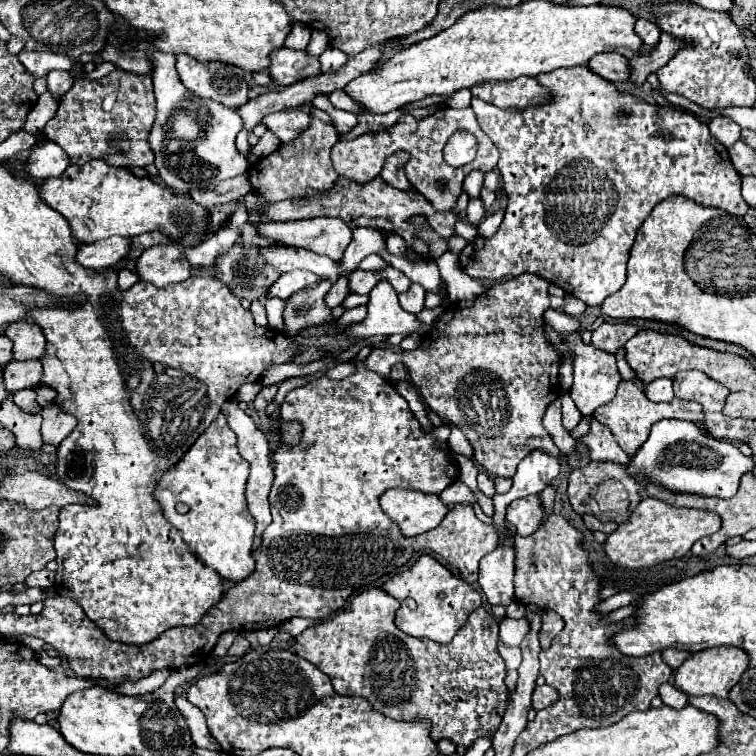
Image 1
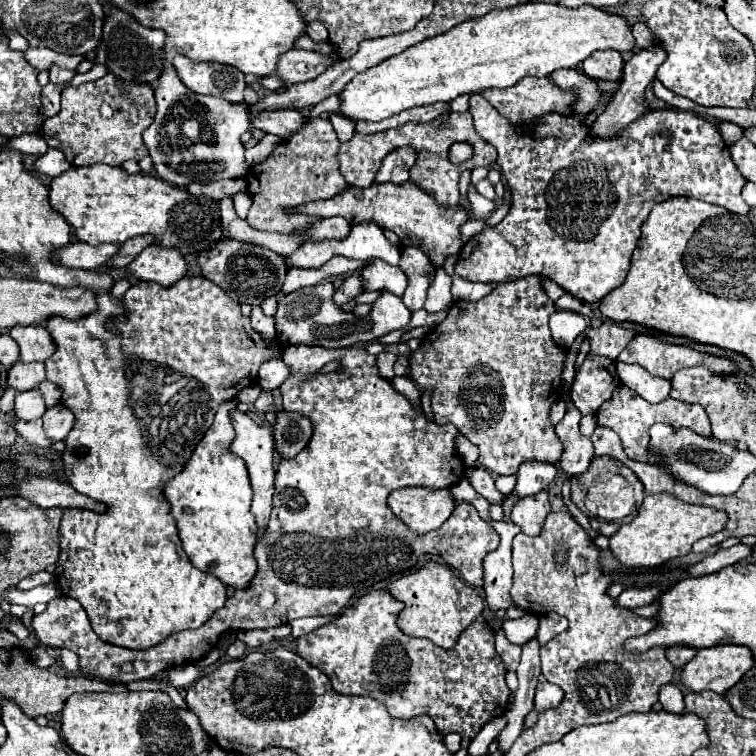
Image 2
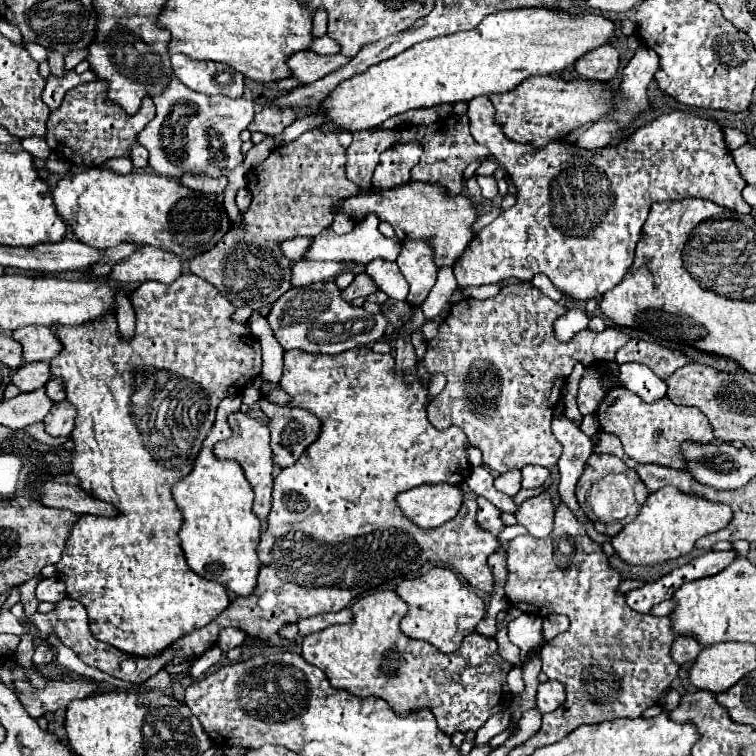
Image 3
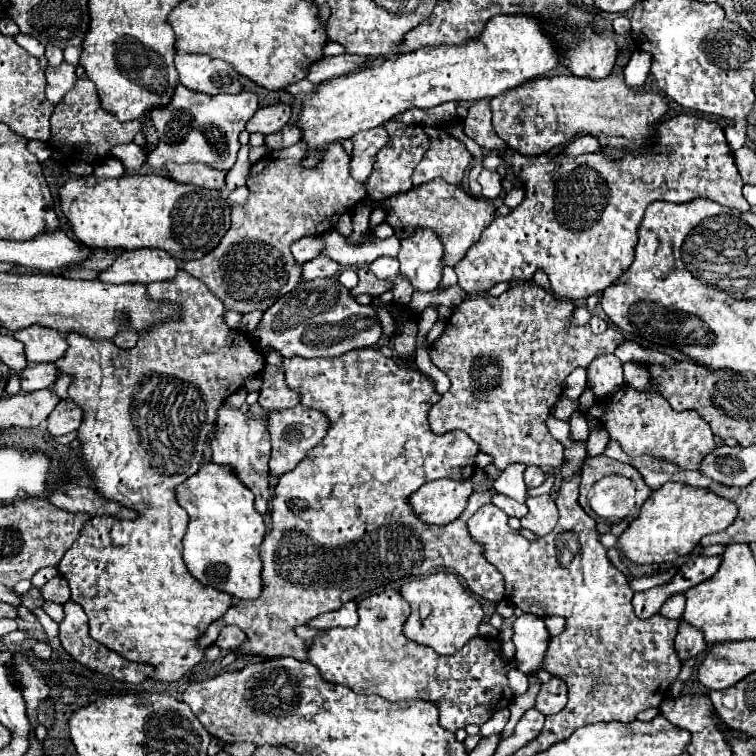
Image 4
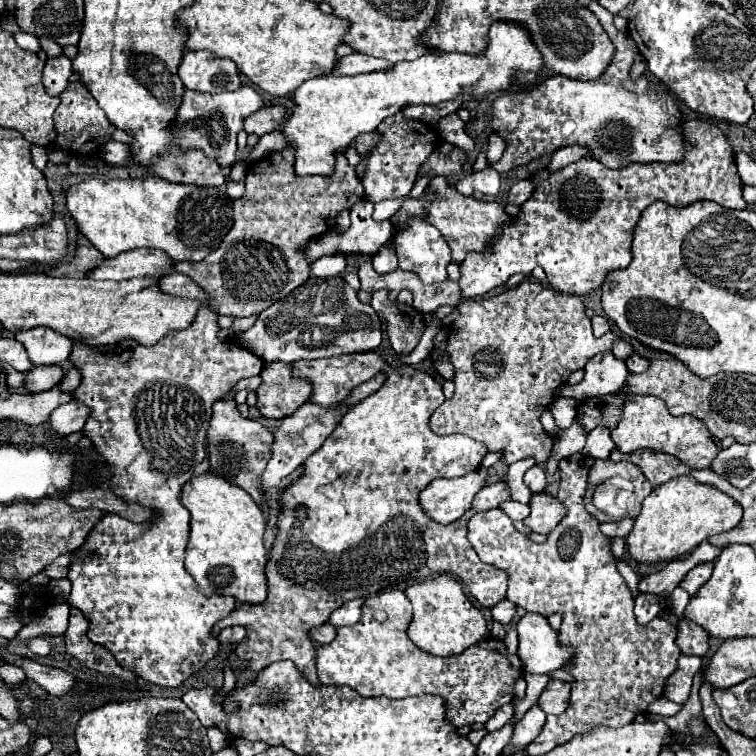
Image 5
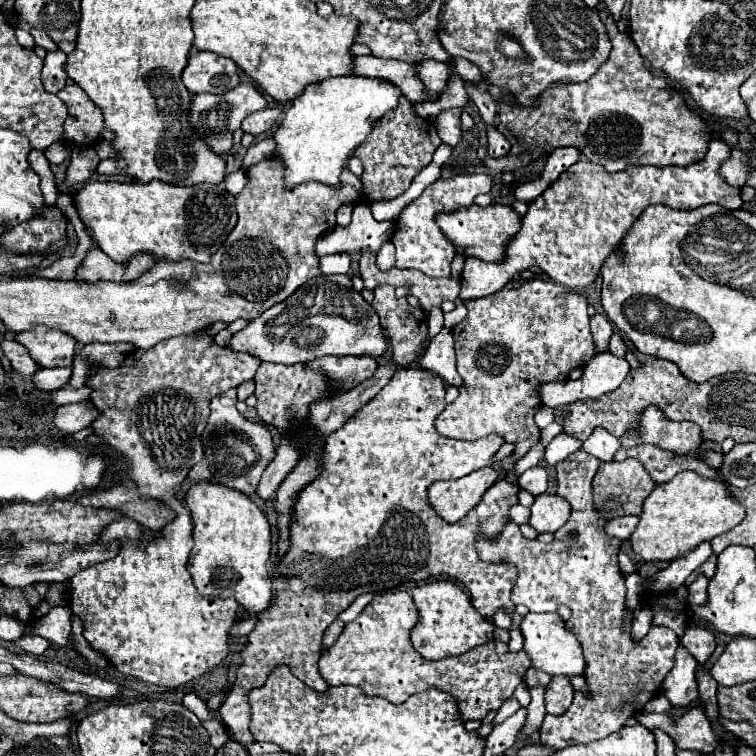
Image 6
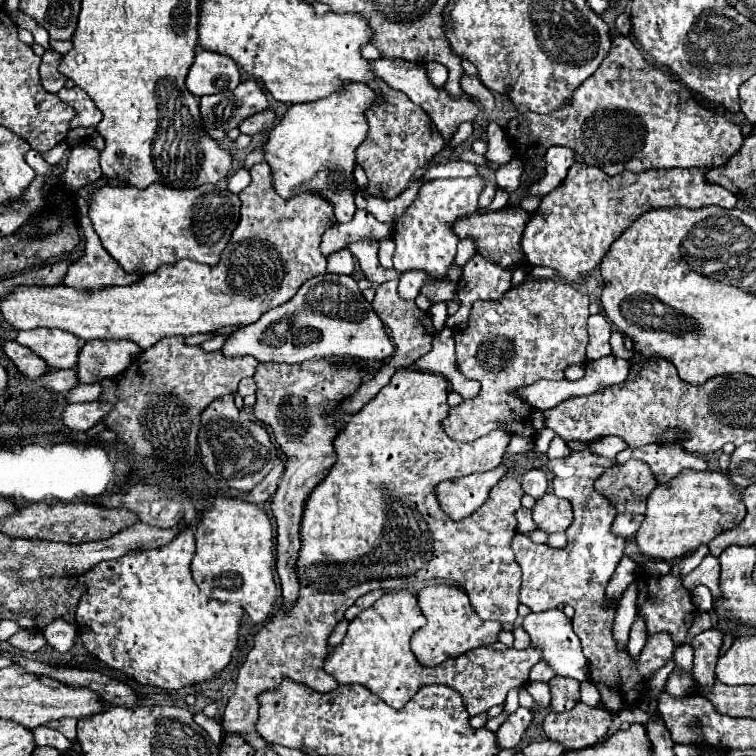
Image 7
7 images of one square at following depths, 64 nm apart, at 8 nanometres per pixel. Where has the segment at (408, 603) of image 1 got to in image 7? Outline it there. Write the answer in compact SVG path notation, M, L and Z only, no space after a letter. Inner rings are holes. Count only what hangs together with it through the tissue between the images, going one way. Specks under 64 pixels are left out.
M432 584L432 586L426 586L418 592L418 606L422 610L422 614L426 616L426 626L422 626L420 630L416 630L412 634L412 652L416 654L418 662L424 664L424 666L436 666L448 658L456 658L472 648L478 648L478 646L488 646L488 644L494 644L498 640L498 632L502 630L500 622L486 622L482 620L474 608L470 606L470 600L466 596L464 590L456 588L456 586L450 586L450 584Z

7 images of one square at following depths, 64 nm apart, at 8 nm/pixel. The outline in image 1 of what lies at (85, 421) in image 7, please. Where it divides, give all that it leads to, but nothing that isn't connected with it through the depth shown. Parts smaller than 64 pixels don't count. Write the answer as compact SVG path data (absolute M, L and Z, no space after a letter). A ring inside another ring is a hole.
M48 406L44 408L42 412L42 438L44 438L44 444L52 444L52 446L58 446L64 438L68 438L74 428L76 428L76 418L56 406Z

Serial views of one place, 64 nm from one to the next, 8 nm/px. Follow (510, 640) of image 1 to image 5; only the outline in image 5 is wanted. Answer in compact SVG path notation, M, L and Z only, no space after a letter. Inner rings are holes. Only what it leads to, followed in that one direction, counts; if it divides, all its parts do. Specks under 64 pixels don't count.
M524 614L518 624L518 656L524 674L548 674L570 660L572 650L560 648L558 632L540 614Z

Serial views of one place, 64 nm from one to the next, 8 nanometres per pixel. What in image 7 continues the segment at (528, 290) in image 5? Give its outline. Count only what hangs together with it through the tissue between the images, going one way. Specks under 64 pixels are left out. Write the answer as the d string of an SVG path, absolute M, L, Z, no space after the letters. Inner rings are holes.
M534 278L524 280L524 282L522 282L520 286L516 286L516 288L510 288L500 300L478 300L476 304L472 304L468 322L460 324L460 326L454 330L454 332L456 332L456 360L458 360L458 370L460 370L466 378L480 382L480 392L478 392L472 400L464 400L462 404L450 408L448 416L446 416L444 422L442 422L442 430L444 430L452 440L458 440L458 442L472 442L472 440L476 440L476 438L480 438L480 436L484 436L484 434L488 434L488 432L492 432L492 430L504 430L504 432L508 432L508 434L518 434L518 436L524 436L524 438L530 438L530 440L532 440L534 434L536 434L536 430L534 430L534 426L532 426L532 420L530 420L534 408L532 408L526 400L520 400L516 390L520 390L520 388L524 388L524 386L530 386L530 384L534 384L534 382L538 382L538 380L542 380L542 378L546 378L546 380L562 380L562 378L564 378L564 370L566 370L570 364L586 364L588 316L590 316L590 314L588 314L588 304L590 304L590 302L588 302L588 296L582 294L582 292L578 292L578 290L574 290L570 284L562 284L560 280L534 280Z

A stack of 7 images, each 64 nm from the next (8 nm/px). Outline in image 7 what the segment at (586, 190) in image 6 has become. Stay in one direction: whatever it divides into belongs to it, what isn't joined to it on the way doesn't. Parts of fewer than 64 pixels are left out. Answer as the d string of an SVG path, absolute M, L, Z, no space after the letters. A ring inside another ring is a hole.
M576 162L570 170L564 182L548 192L542 200L536 212L530 216L520 246L522 246L522 262L528 266L548 266L558 272L558 276L566 282L582 282L586 280L602 262L604 254L610 250L612 242L646 210L650 208L702 208L702 206L722 206L722 208L734 208L738 202L738 196L730 190L726 190L720 184L712 184L706 180L706 172L710 168L666 168L666 170L644 170L644 172L622 172L622 174L634 174L634 188L628 186L624 176L608 176L598 166L588 166L584 162ZM474 256L462 268L462 276L458 280L458 300L460 307L456 313L448 315L446 325L457 327L466 322L470 315L470 306L476 300L498 300L510 288L510 278L516 268L500 268L484 260L482 256Z

